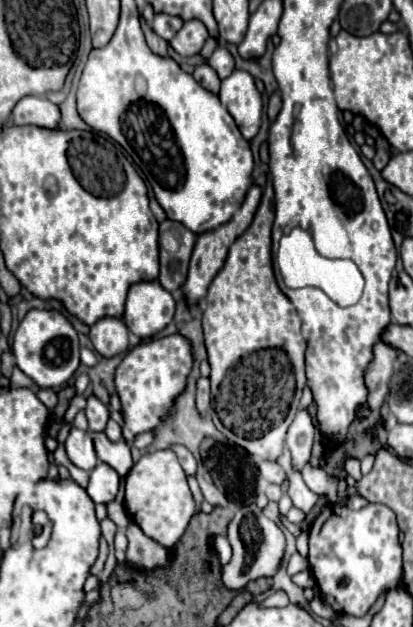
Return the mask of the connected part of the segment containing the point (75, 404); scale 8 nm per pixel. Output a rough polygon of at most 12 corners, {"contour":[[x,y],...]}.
{"contour":[[82,395],[70,401],[64,423],[72,423],[74,415],[86,407],[86,399]]}

